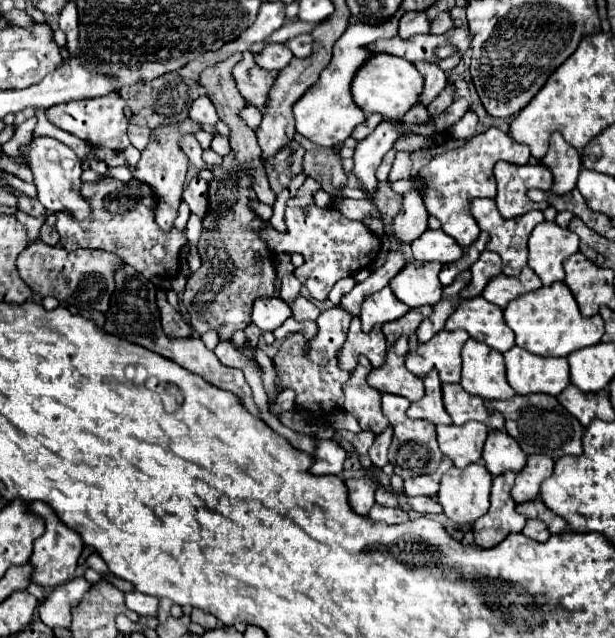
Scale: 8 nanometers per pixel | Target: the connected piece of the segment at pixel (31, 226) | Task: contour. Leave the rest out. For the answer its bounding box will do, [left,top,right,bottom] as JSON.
[17,211,43,241]

